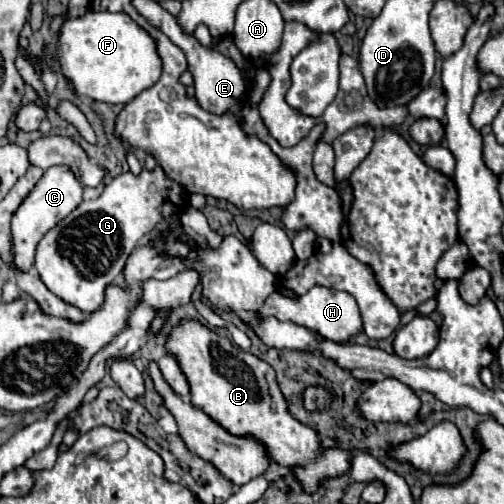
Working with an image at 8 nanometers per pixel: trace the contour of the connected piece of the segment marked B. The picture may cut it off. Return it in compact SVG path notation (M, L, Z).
M186 320L176 326L166 342L166 348L176 356L184 376L190 382L192 404L200 406L228 432L236 436L250 434L264 442L270 458L292 468L306 492L314 492L324 478L348 472L352 458L348 450L322 450L316 432L290 416L270 364L236 348L228 338L218 336L194 320Z

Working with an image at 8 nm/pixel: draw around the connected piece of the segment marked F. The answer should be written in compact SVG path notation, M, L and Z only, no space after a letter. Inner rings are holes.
M88 10L80 18L66 20L58 36L56 60L62 76L78 96L108 104L128 104L144 88L156 84L162 72L156 42L124 12Z

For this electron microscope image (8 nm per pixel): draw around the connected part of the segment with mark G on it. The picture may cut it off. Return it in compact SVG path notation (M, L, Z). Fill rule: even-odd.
M156 164L156 168L146 170L136 176L132 172L118 174L104 186L104 192L96 200L82 202L76 210L72 210L62 222L58 222L38 244L36 248L36 270L44 284L48 284L50 292L56 292L64 302L80 308L82 312L94 312L104 302L104 288L122 272L126 258L138 246L142 238L154 232L158 226L168 222L186 208L190 194L184 186L176 184L166 176L166 172Z

